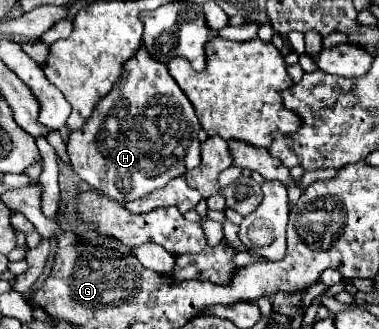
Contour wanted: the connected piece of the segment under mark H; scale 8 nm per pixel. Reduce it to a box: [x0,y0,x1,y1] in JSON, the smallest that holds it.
[67,45,199,203]

